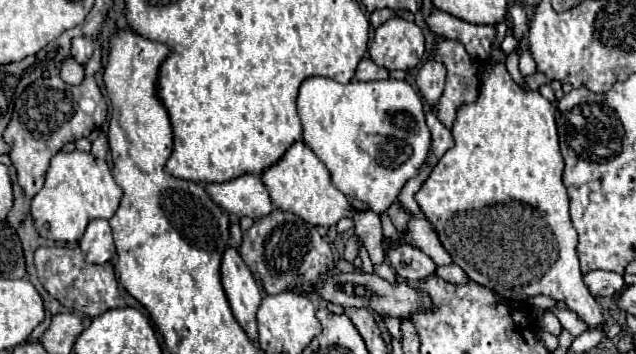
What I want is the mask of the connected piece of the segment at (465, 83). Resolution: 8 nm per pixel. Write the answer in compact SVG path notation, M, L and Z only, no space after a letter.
M440 40L436 46L436 58L444 62L448 76L444 92L434 106L434 114L446 128L452 128L456 118L456 108L470 104L478 96L478 70L484 66L476 58L470 58L464 46L456 40Z

